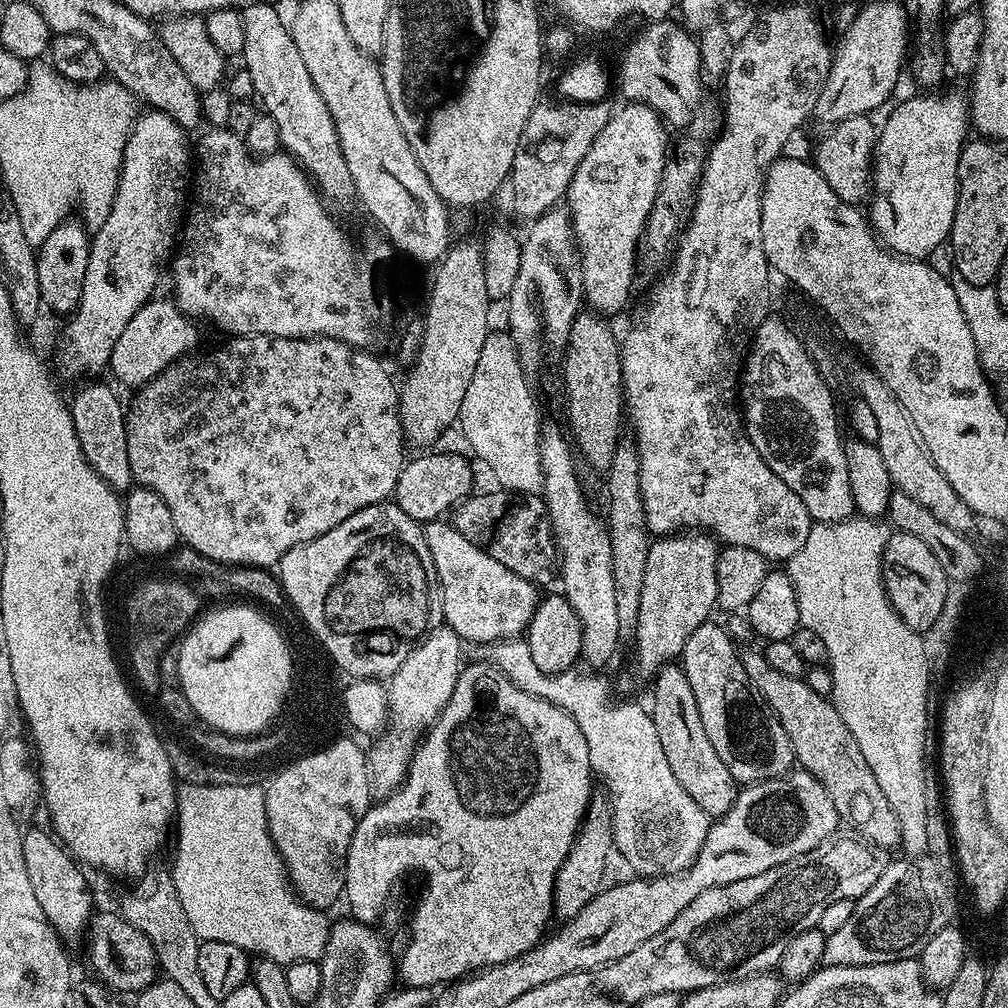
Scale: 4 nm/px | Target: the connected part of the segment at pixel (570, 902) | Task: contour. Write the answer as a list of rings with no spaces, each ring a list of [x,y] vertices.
[[[593,795],[588,812],[580,823],[578,834],[568,851],[567,858],[556,872],[556,885],[552,891],[552,910],[557,921],[573,920],[584,906],[605,887],[604,871],[608,868],[608,855],[613,855],[612,807],[603,795]]]

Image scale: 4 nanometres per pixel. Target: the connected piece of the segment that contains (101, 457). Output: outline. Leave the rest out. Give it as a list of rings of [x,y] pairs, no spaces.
[[[92,382],[72,398],[72,421],[78,442],[82,446],[84,461],[92,467],[118,494],[124,494],[133,487],[134,481],[130,470],[130,454],[126,454],[126,419],[125,405],[120,405],[116,392],[108,384]]]

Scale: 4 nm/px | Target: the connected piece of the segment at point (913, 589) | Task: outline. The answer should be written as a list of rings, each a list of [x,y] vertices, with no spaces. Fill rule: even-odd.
[[[896,530],[889,535],[884,551],[884,589],[888,601],[894,606],[898,618],[906,622],[914,631],[923,634],[931,627],[938,614],[943,612],[944,603],[950,587],[947,574],[938,566],[938,558],[926,546],[914,538],[914,534]]]

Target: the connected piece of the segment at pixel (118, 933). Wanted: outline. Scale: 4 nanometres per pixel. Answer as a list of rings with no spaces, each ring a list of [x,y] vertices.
[[[115,911],[93,915],[90,931],[87,933],[88,960],[92,963],[95,979],[99,983],[115,990],[117,993],[132,992],[139,994],[158,979],[158,965],[154,946],[150,946],[150,938],[138,930],[138,926],[130,926],[124,917]]]

